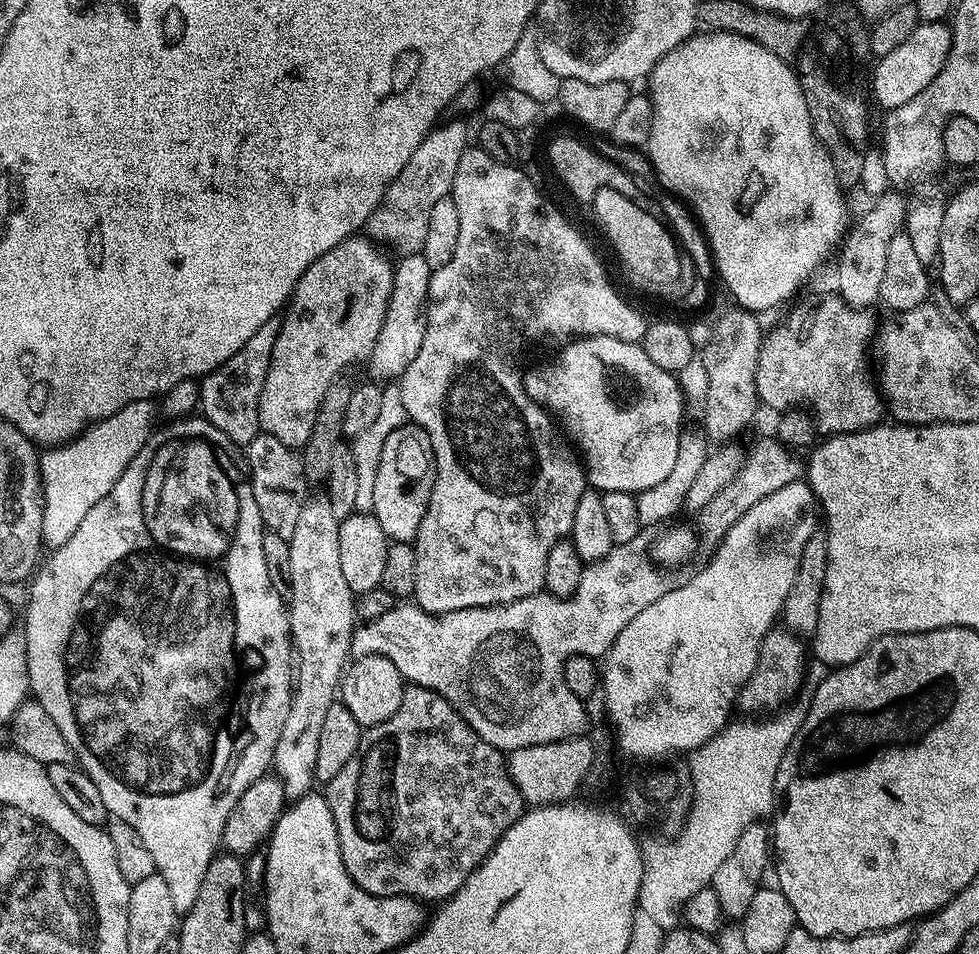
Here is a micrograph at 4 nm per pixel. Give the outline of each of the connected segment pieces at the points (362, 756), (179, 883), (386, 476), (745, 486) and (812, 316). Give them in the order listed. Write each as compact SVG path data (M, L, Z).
M415 686L405 687L402 706L398 706L398 710L394 710L394 714L386 718L386 722L363 729L354 758L350 758L350 762L346 762L346 766L342 766L342 770L338 770L334 778L326 781L325 788L328 789L323 789L322 795L334 814L334 826L340 839L340 853L352 881L375 896L411 896L413 900L421 902L444 902L453 896L466 882L466 878L470 878L473 870L492 853L502 834L506 834L506 830L510 830L510 826L514 826L514 822L518 822L518 818L526 811L525 798L508 774L505 753L483 740L444 696L429 688Z
M176 422L172 432L153 431L118 482L114 482L110 494L102 498L86 518L82 518L78 530L70 534L67 543L55 549L52 557L39 565L31 581L36 592L28 596L22 633L28 663L28 686L34 690L34 699L44 707L46 714L50 714L50 718L54 718L54 726L62 730L62 738L66 738L71 746L79 767L91 778L94 786L98 786L98 794L102 794L102 802L106 802L109 814L138 830L138 838L146 842L146 848L154 857L157 873L170 886L174 910L178 914L187 913L197 901L203 875L221 847L230 810L234 810L238 798L246 794L248 787L269 771L275 744L290 710L294 685L289 609L285 597L280 596L270 582L266 558L262 558L262 538L266 529L258 514L258 502L254 502L254 490L242 463L241 449L213 424L184 423L188 422Z
M406 422L398 430L386 438L386 446L382 446L382 462L378 466L378 475L374 482L374 502L371 515L375 516L378 526L388 535L392 542L412 542L418 534L418 526L422 526L422 518L426 514L426 506L430 502L430 494L436 477L436 466L430 451L430 438L426 430L418 425Z
M776 438L771 440L760 440L752 448L752 454L748 454L744 459L744 468L732 481L718 494L714 494L714 499L708 502L701 512L695 513L694 527L699 535L699 551L705 557L710 557L716 552L720 539L728 533L730 526L750 510L762 498L774 494L774 490L782 490L782 486L793 484L795 480L801 479L802 464L791 456L793 453Z
M839 295L824 296L813 308L805 312L792 312L788 320L784 320L772 333L765 335L760 341L758 366L756 367L756 395L759 403L773 408L777 414L799 409L800 403L812 408L811 419L817 433L825 437L860 432L881 423L886 408L882 397L870 381L864 377L864 351L869 351L878 331L878 320L868 310L853 310Z

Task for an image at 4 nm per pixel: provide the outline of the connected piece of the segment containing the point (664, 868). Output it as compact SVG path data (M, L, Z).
M789 703L763 718L748 718L745 724L729 723L728 727L724 728L715 739L708 740L699 753L700 761L691 765L694 794L692 795L692 809L684 828L674 840L661 842L659 839L652 838L649 844L643 845L644 878L640 887L638 908L649 913L665 930L681 927L681 909L685 902L694 898L698 890L711 885L714 874L718 874L718 866L722 866L722 862L730 858L730 850L734 850L738 838L742 838L742 830L746 830L746 826L773 815L774 805L778 800L776 791L778 766L782 766L782 758L790 742L794 742L808 713L807 703L796 703Z

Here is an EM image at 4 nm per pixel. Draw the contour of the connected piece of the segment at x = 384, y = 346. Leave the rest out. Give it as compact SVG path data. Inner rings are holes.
M423 254L400 256L395 261L394 286L388 299L386 318L382 322L382 331L378 334L378 342L374 342L372 359L367 361L366 368L373 372L375 379L387 381L392 372L392 364L396 364L397 373L402 374L418 358L418 350L422 350L424 341L424 322L426 319L426 301L428 287L433 269L426 262Z

